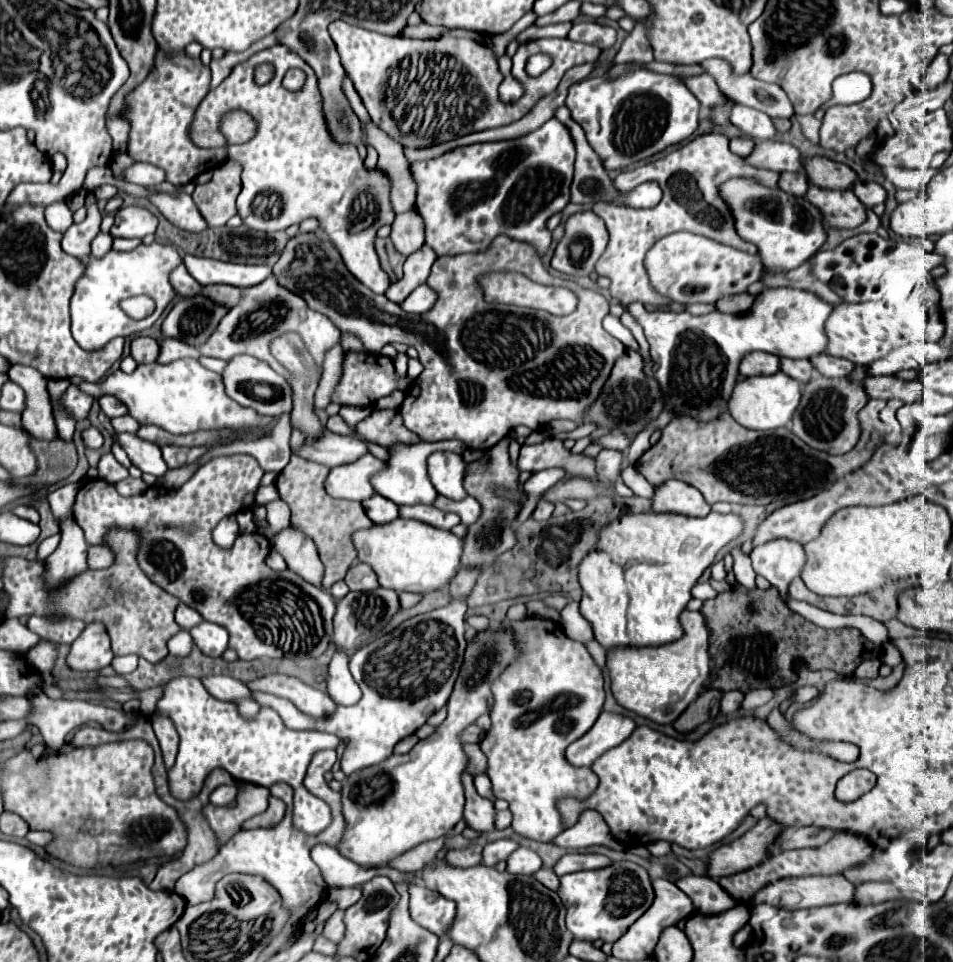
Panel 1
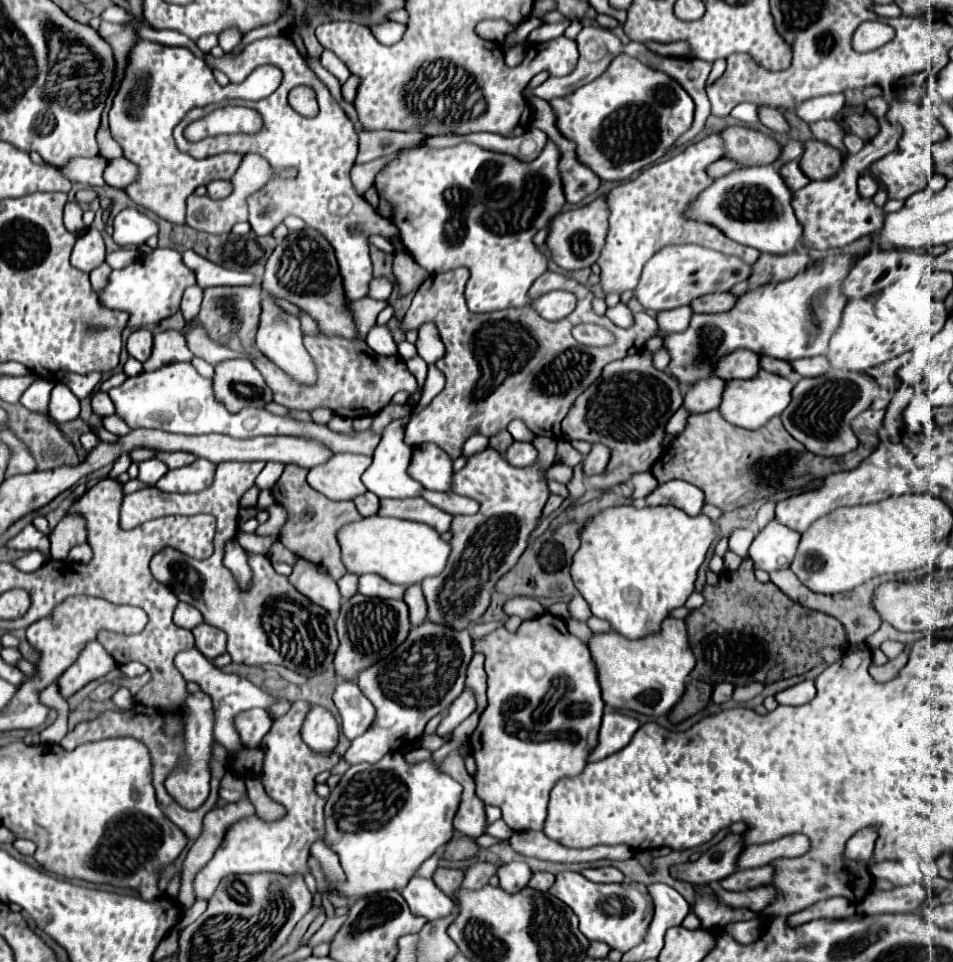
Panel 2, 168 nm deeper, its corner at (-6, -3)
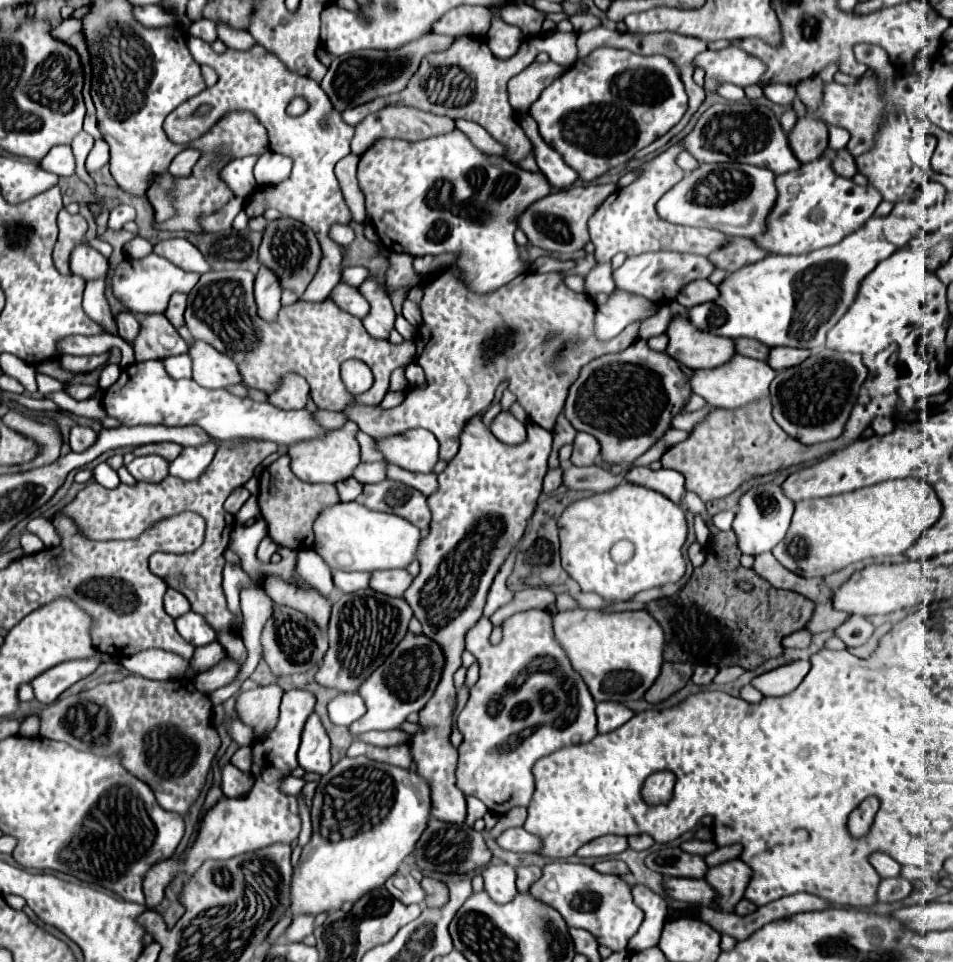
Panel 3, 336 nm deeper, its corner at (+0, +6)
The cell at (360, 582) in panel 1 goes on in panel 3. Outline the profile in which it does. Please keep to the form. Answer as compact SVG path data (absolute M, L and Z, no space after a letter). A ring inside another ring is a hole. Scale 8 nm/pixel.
M392 569L392 571L376 571L372 573L370 587L378 593L390 597L402 597L404 591L412 585L414 577L406 569Z

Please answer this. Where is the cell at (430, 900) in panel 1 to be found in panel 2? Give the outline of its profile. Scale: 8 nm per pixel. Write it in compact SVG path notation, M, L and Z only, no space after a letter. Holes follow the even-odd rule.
M414 876L402 890L402 896L408 902L412 914L424 916L430 922L436 918L446 918L454 912L454 900L426 878Z

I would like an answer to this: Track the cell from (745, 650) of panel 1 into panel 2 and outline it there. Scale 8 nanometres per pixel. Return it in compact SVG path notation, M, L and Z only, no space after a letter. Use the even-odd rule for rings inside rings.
M744 560L736 572L724 572L720 574L720 584L706 586L704 588L704 606L698 610L692 610L690 616L686 618L688 624L688 636L690 636L690 648L698 660L692 678L700 678L704 682L710 680L710 684L720 684L720 682L730 682L734 686L746 686L752 682L762 682L762 684L772 684L782 678L792 678L800 676L814 666L822 664L824 658L820 656L820 650L826 646L846 650L848 648L848 638L844 626L822 612L808 610L796 602L792 602L778 586L772 582L758 582L754 576L752 560Z

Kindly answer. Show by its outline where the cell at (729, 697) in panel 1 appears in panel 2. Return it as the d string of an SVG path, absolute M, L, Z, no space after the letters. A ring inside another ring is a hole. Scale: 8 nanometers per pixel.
M722 682L722 684L714 686L712 700L714 700L716 704L724 704L724 702L728 702L728 700L732 698L732 692L734 692L734 686L732 686L732 684L726 684L726 682Z

